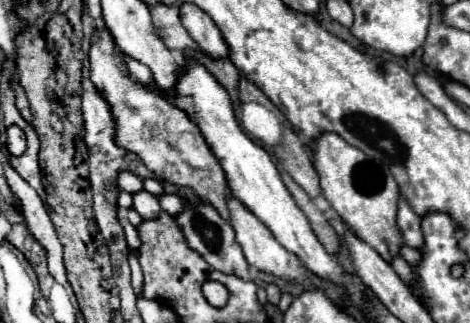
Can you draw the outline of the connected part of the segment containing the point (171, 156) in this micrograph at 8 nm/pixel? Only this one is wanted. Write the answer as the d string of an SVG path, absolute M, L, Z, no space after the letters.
M109 28L95 30L91 38L89 60L91 82L105 98L105 102L109 104L109 112L113 114L115 144L137 154L161 182L193 188L203 202L209 202L221 214L221 218L229 218L225 200L229 194L229 186L225 180L225 172L207 146L205 138L201 136L199 128L173 102L167 102L167 98L149 90L129 74L125 60L115 52L115 40Z

